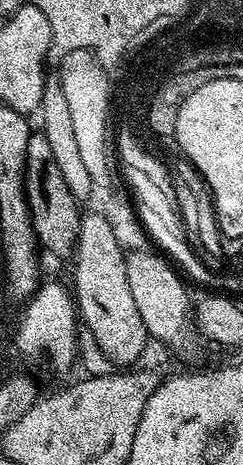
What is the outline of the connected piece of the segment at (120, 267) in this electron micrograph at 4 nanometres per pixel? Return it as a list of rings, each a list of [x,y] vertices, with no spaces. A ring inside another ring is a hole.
[[[92,211],[80,218],[80,234],[74,254],[76,261],[76,291],[74,302],[79,320],[88,328],[96,345],[116,367],[132,367],[150,344],[146,324],[138,313],[133,292],[126,277],[126,263],[114,227],[100,212]],[[133,364],[133,365],[132,365]]]

